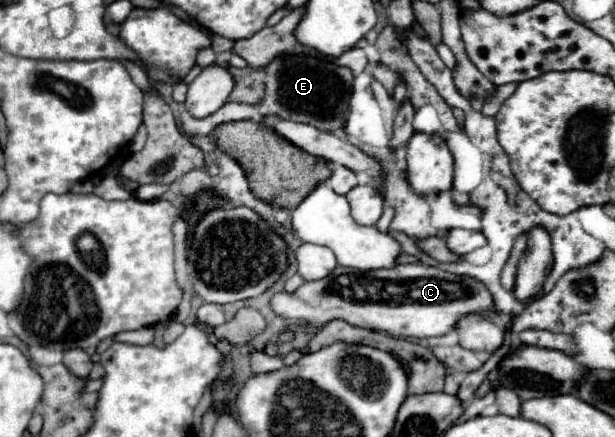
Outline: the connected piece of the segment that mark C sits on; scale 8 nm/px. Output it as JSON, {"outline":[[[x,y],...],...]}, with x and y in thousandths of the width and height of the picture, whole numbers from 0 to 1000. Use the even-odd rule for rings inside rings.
{"outline":[[[665,602],[665,606],[642,606],[636,616],[613,616],[603,620],[607,638],[636,643],[636,648],[659,648],[665,657],[665,684],[649,693],[616,693],[616,689],[577,689],[558,684],[551,670],[538,670],[538,629],[519,643],[496,643],[483,666],[447,670],[437,689],[441,707],[460,730],[496,735],[502,748],[525,748],[535,735],[558,730],[574,748],[607,753],[607,757],[629,757],[642,771],[714,771],[737,757],[737,735],[750,725],[750,716],[789,716],[789,725],[802,721],[802,684],[795,666],[779,643],[766,634],[746,634],[724,625],[717,616],[698,616],[694,606]]]}

